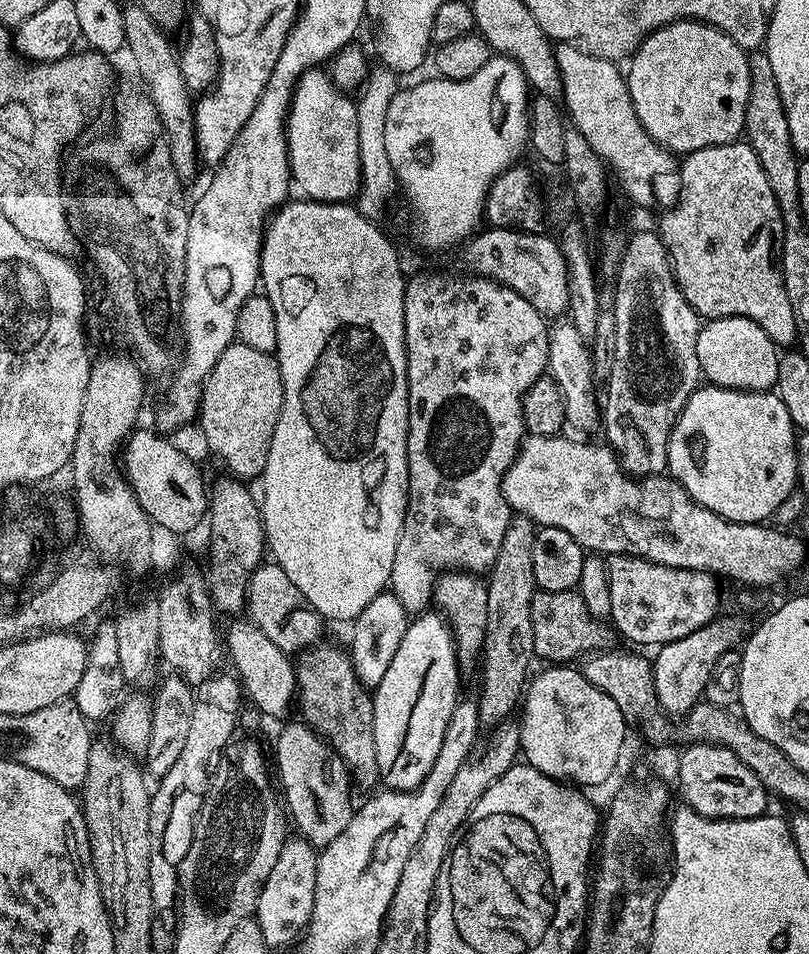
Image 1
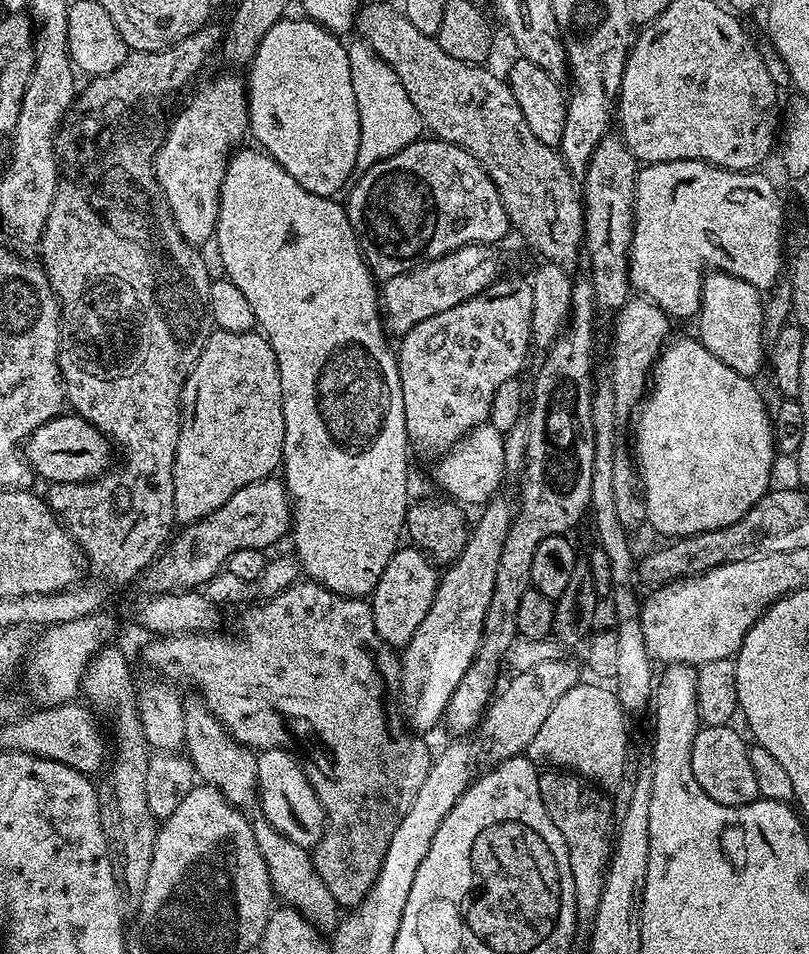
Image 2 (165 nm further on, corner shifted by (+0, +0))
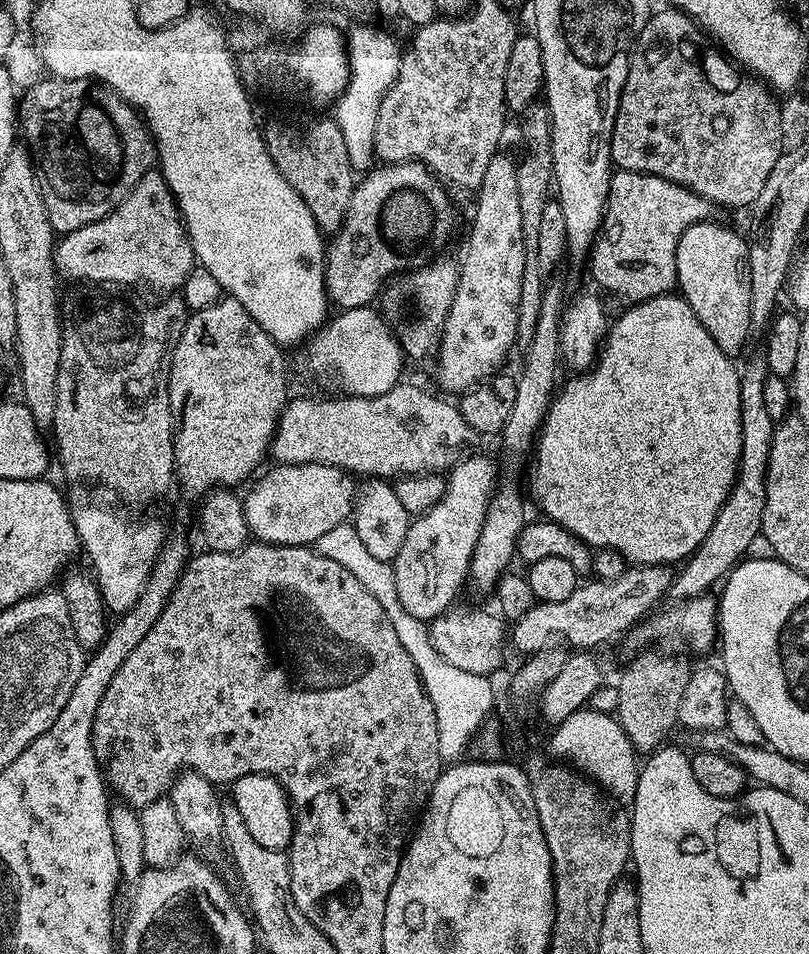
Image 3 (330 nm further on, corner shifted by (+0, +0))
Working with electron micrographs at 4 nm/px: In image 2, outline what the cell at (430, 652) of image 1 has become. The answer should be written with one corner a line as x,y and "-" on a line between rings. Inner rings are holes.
493,498
483,505
480,521
475,521
474,527
468,533
468,541
457,560
443,569
439,577
434,602
430,602
430,610
426,610
426,618
422,618
422,626
414,630
414,638
405,644
400,656
400,703
407,727
420,734
428,731
448,711
454,690
458,682
470,670
472,660
482,638
482,626
486,618
486,606
490,606
490,594
494,594
494,574
498,574
498,558
504,553
506,534
514,519
514,508
501,498

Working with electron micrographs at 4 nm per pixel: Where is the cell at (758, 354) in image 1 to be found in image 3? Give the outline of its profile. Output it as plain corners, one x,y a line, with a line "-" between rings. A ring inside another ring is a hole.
691,224
676,243
675,287
723,352
735,354
752,330
748,242
724,224

